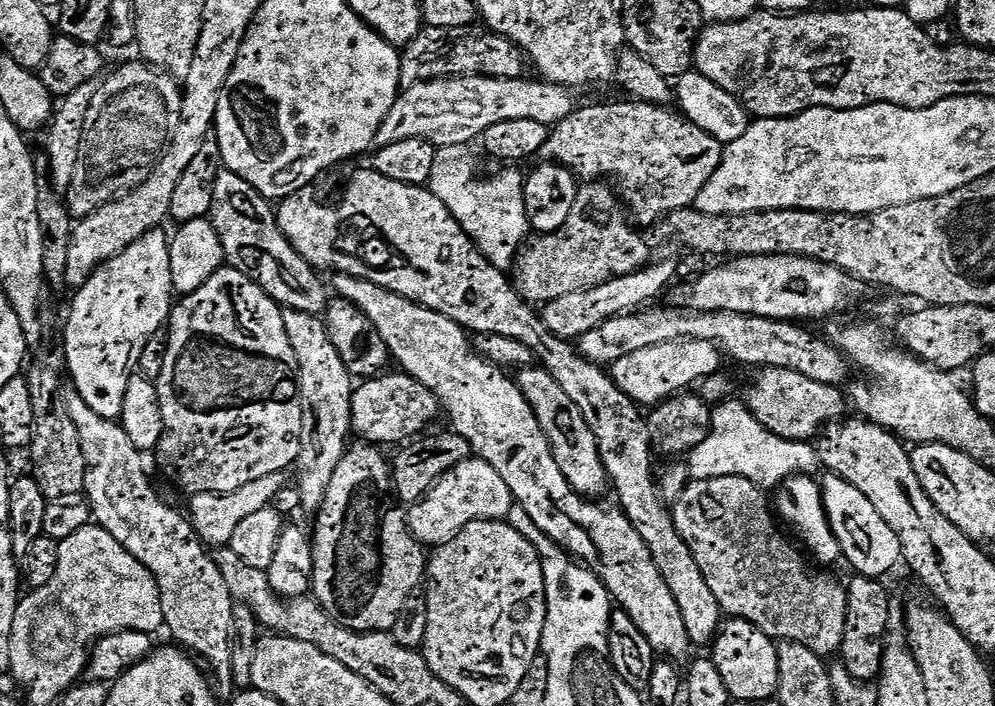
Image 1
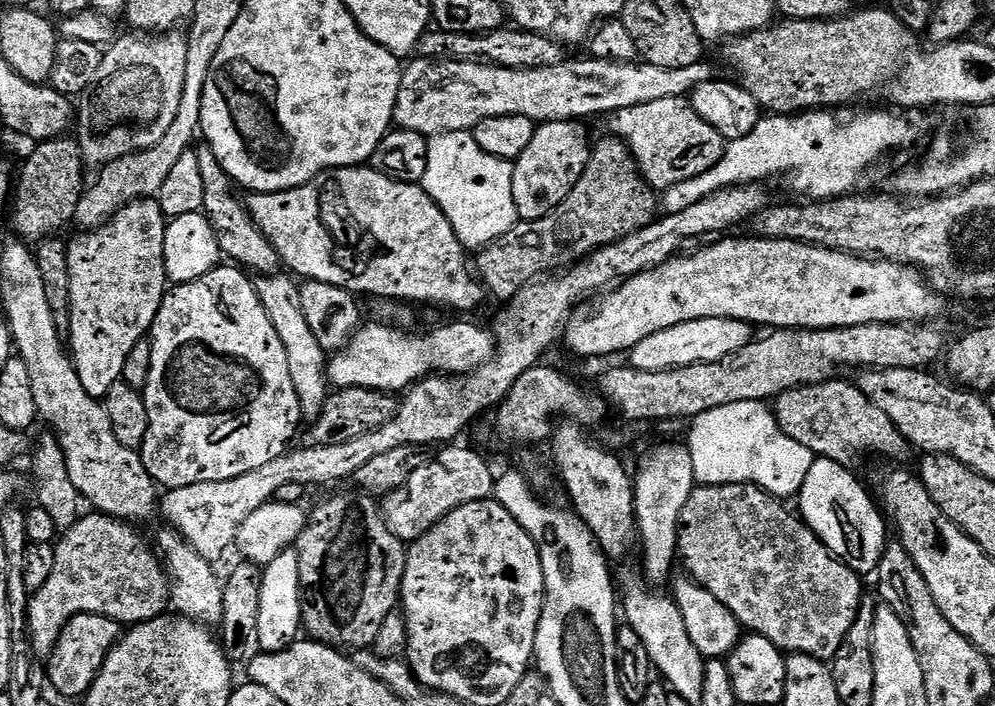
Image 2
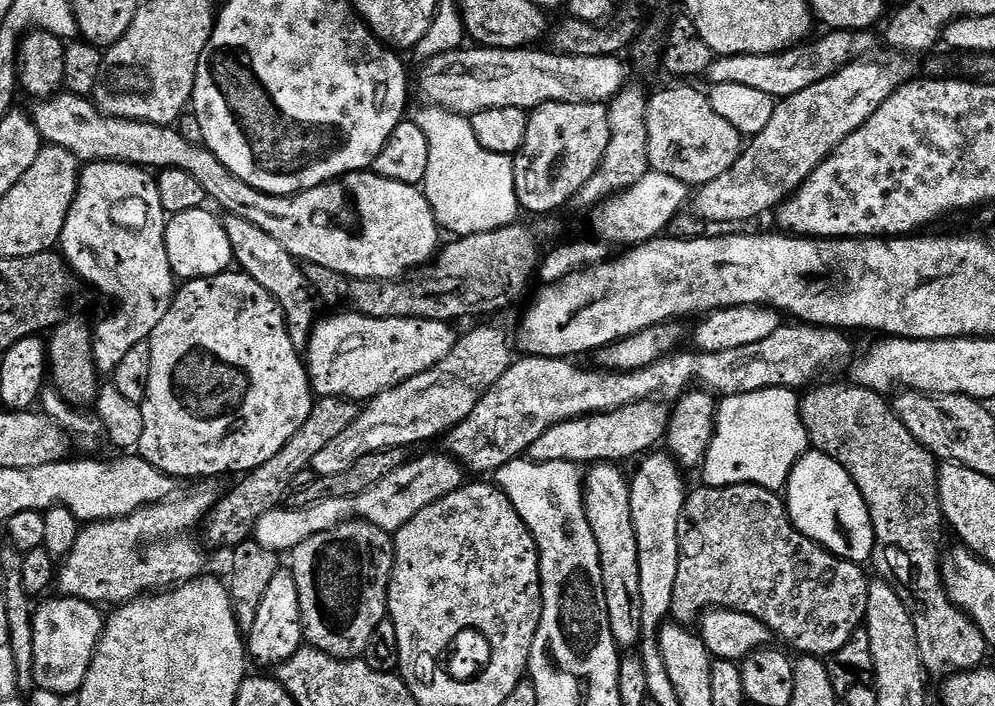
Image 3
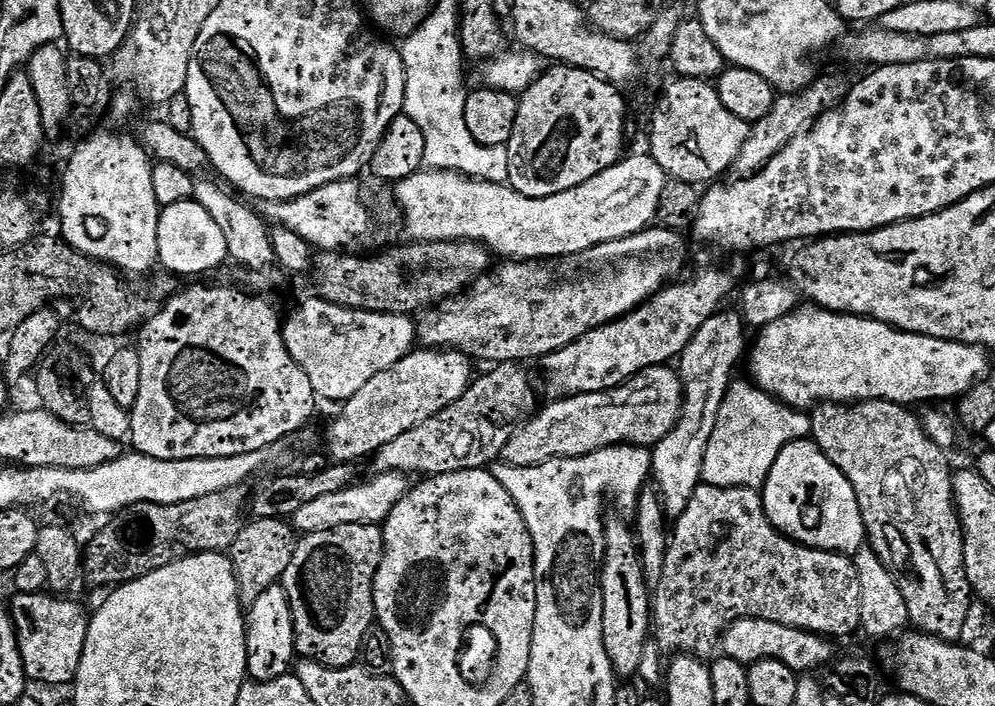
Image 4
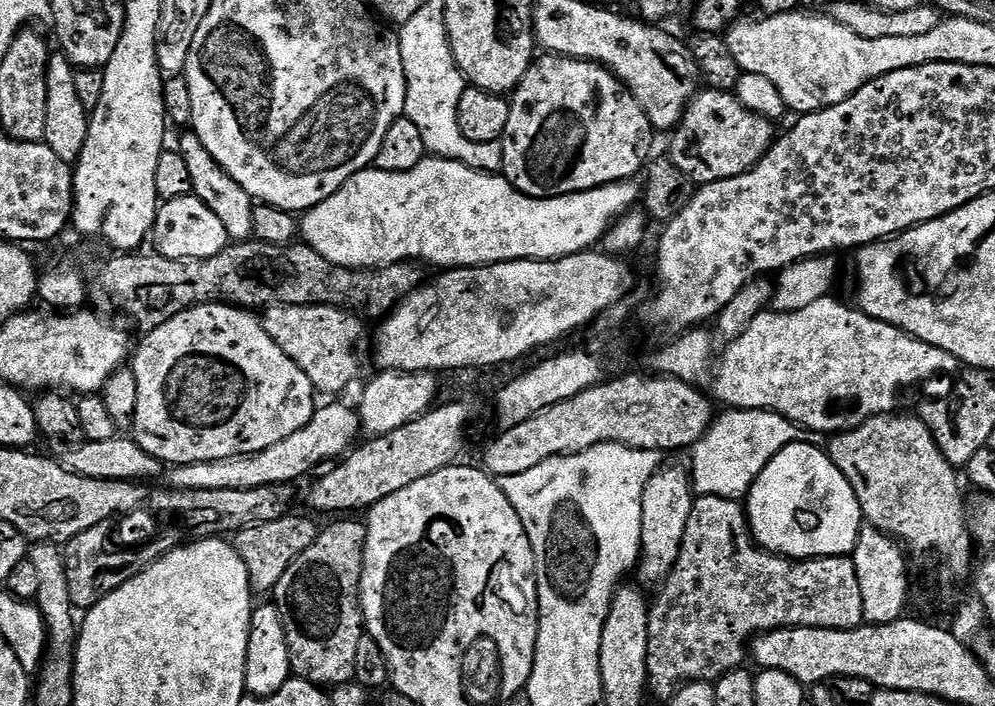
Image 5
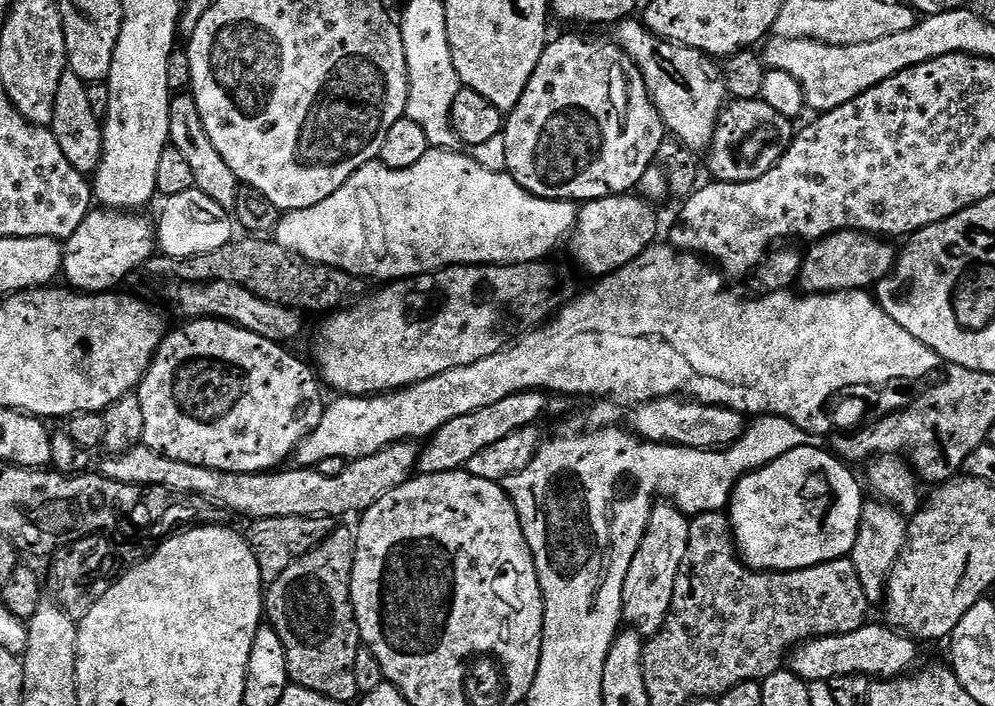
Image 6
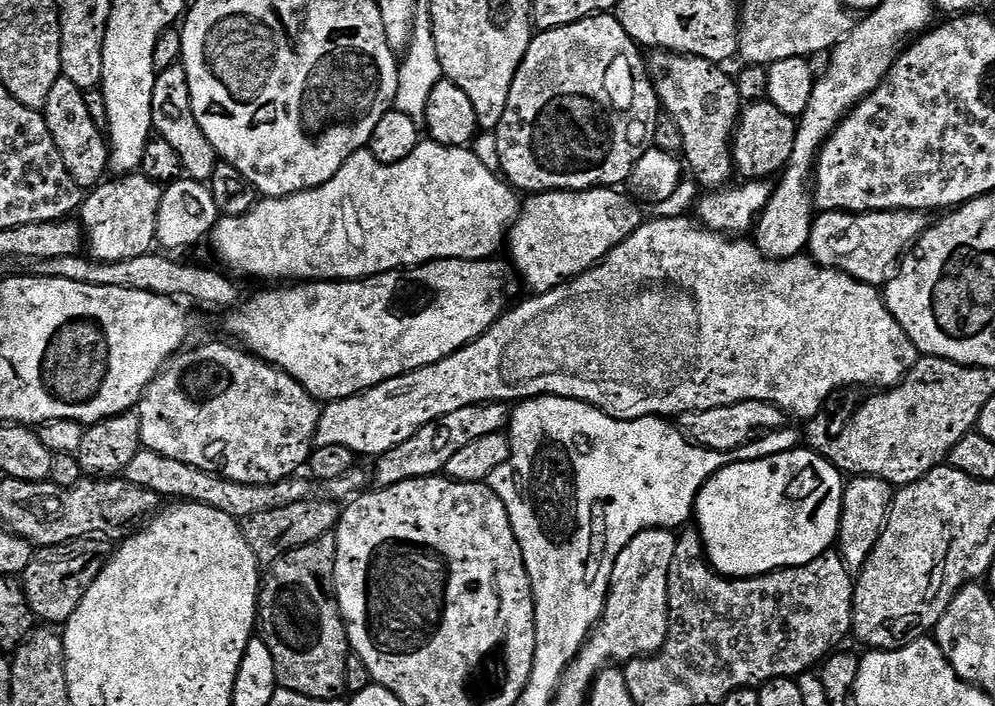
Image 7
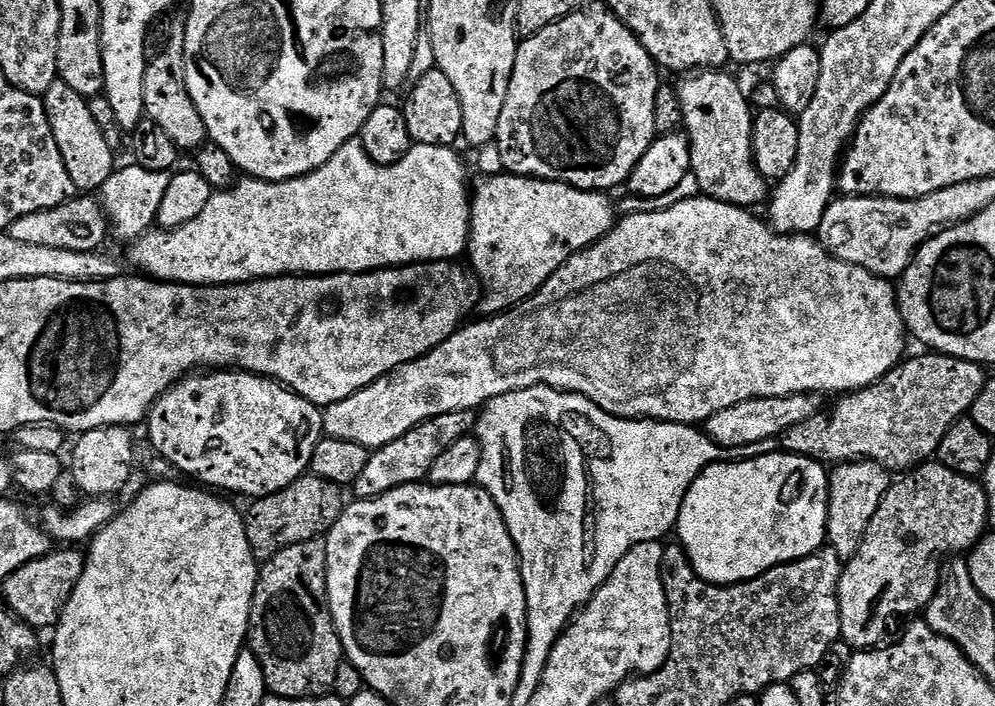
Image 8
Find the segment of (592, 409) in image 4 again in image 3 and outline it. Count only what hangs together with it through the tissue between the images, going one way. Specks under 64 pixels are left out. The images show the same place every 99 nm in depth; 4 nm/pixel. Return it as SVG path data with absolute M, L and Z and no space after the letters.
M659 399L639 400L630 406L622 406L613 412L596 412L593 416L579 416L566 422L558 422L528 447L527 459L542 462L570 462L591 466L597 462L621 462L631 456L643 457L653 451L656 444L668 434L670 412Z

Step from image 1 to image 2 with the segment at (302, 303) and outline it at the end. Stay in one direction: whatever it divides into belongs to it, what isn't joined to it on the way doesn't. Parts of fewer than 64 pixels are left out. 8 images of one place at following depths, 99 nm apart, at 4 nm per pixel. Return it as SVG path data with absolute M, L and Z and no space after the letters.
M200 142L195 145L194 151L198 154L198 167L202 169L202 186L206 186L203 211L215 226L217 236L220 237L221 253L227 259L229 256L232 259L229 261L235 262L241 269L247 270L249 273L279 273L282 268L280 256L274 250L272 243L264 237L263 232L252 221L245 201L236 197L237 189L234 187L234 181L228 177L226 170L218 162L214 150L207 142Z

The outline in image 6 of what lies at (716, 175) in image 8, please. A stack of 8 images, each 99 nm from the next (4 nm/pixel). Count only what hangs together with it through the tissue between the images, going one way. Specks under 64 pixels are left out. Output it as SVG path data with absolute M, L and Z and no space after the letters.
M636 18L619 21L614 31L615 43L622 46L623 55L636 63L644 79L643 91L656 107L656 113L664 121L665 129L677 141L707 145L712 133L716 131L716 121L726 107L726 89L721 73L712 65L715 64L713 57L687 48L684 44L674 44L655 36Z

